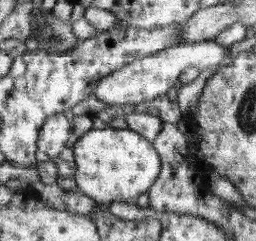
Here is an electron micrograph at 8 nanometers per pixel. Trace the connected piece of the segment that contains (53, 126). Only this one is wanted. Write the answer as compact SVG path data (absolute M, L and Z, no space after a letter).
M63 114L49 116L43 128L41 128L38 149L44 152L50 159L62 155L67 147L67 142L72 134L72 123Z

